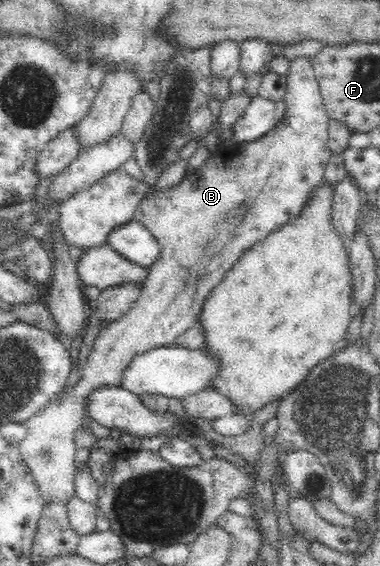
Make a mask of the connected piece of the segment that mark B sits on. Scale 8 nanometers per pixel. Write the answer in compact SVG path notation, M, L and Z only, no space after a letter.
M309 58L292 59L290 61L290 68L287 76L287 91L284 95L284 100L287 101L288 113L283 120L280 121L279 125L271 132L267 133L260 139L249 141L249 142L235 142L231 147L227 145L223 147L220 145L217 151L213 152L203 162L201 167L196 170L187 169L185 175L181 179L180 183L173 185L165 190L153 190L145 196L137 206L137 211L134 213L134 220L143 224L152 234L156 237L157 243L160 245L160 259L157 260L151 267L151 273L149 273L149 279L142 285L142 290L137 301L133 303L131 309L125 312L118 320L105 324L99 333L97 334L93 349L91 349L89 355L87 355L87 363L83 365L79 375L79 381L71 387L71 391L67 393L59 393L55 396L45 407L42 407L33 417L30 417L26 422L27 435L23 441L20 441L19 448L20 454L22 455L23 461L27 464L29 472L34 479L34 484L37 485L38 493L42 497L42 501L45 505L64 505L66 506L72 499L73 496L77 495L75 490L75 477L77 462L75 461L75 453L77 453L77 446L75 443L75 431L82 428L82 423L85 418L88 417L88 397L93 392L98 391L101 388L107 387L119 387L121 386L122 373L125 371L126 366L130 364L130 361L139 354L149 351L156 347L168 346L174 343L175 339L185 333L189 329L190 325L194 325L198 321L198 314L201 313L201 305L205 301L205 297L210 291L223 281L224 276L230 271L236 261L247 251L253 244L258 241L265 239L269 233L276 229L283 228L285 224L290 221L297 219L300 216L301 211L307 205L309 197L315 192L316 187L323 184L324 173L326 165L329 163L329 158L332 156L332 152L328 147L328 115L325 111L322 103L321 94L319 94L319 88L317 85L317 79L314 75L313 67L310 65Z

